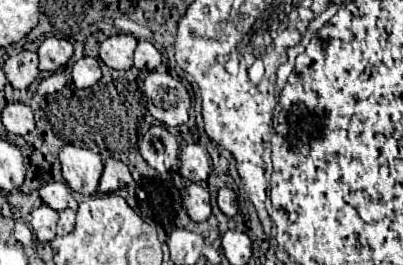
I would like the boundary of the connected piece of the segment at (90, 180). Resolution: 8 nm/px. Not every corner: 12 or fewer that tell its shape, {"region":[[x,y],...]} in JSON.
{"region":[[63,145],[61,171],[67,185],[93,195],[103,161],[85,147]]}

